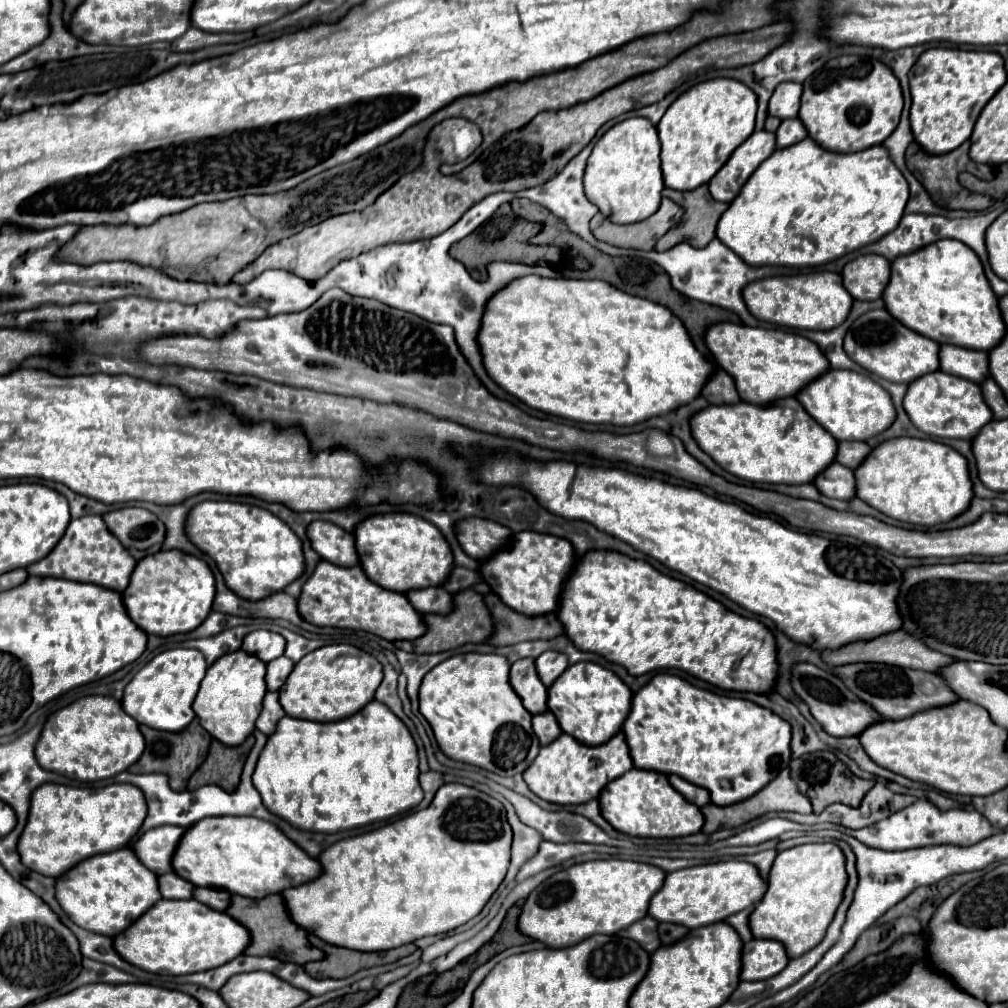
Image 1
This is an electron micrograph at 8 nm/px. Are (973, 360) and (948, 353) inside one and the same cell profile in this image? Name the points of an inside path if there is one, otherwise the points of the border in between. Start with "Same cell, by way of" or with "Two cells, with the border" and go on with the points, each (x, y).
Same cell, by way of (965, 356)

